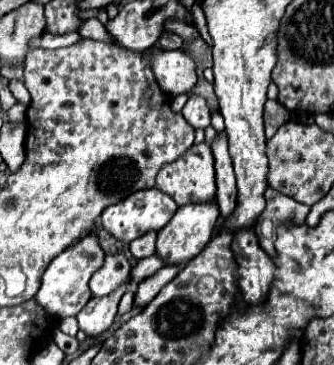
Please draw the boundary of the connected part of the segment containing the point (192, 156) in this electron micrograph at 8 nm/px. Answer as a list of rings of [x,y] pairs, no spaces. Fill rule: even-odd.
[[[193,144],[181,158],[177,158],[171,164],[165,164],[157,174],[157,188],[165,194],[169,194],[177,206],[185,204],[207,204],[215,202],[215,170],[213,170],[213,154],[209,150],[209,144]]]

